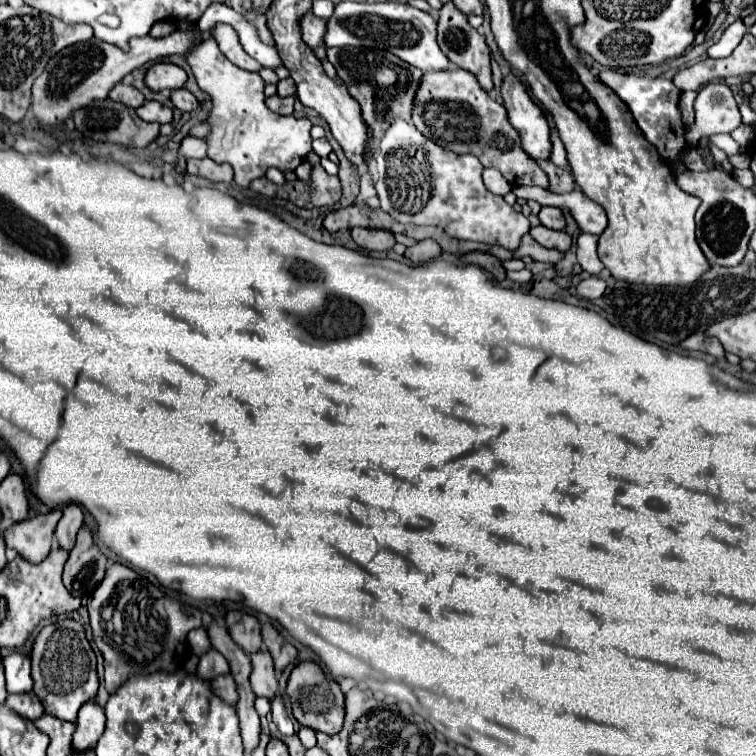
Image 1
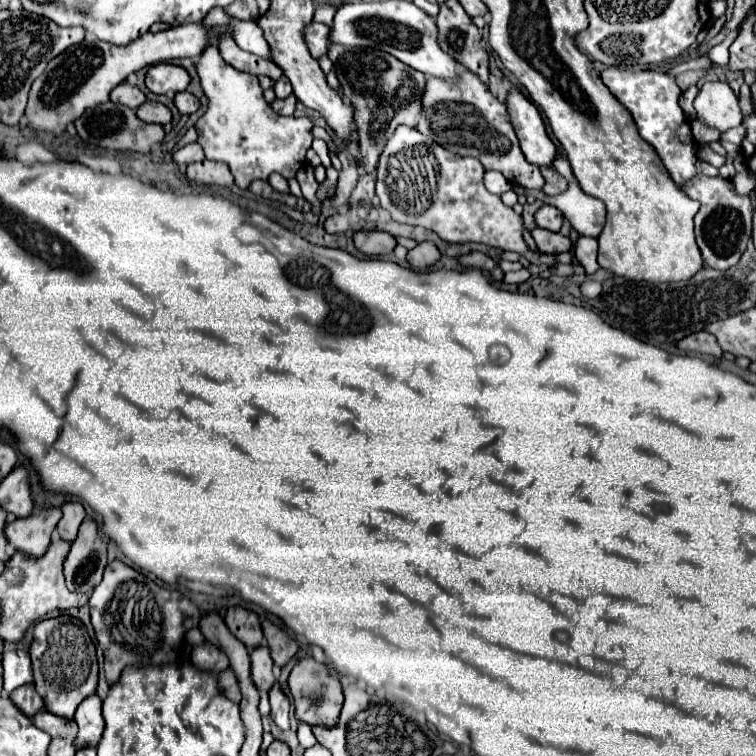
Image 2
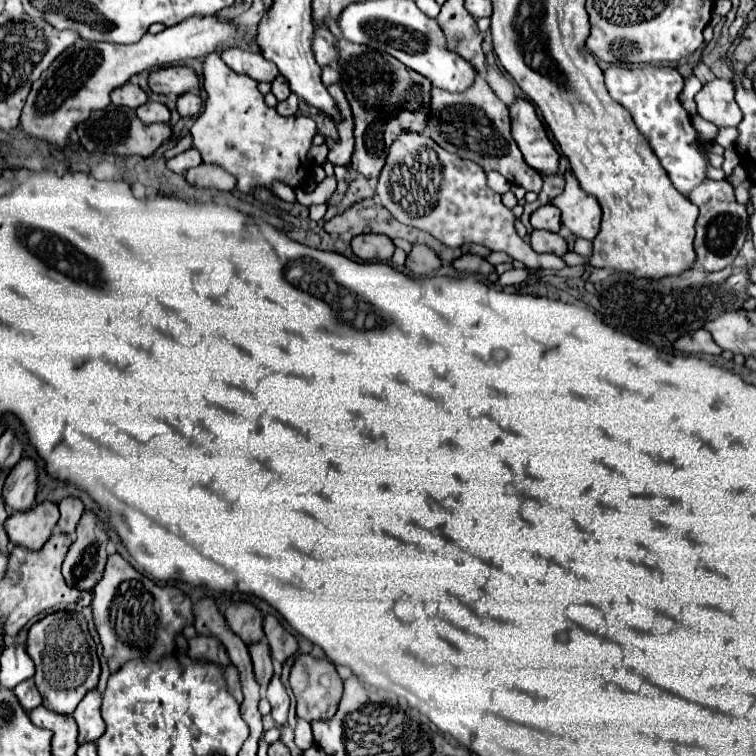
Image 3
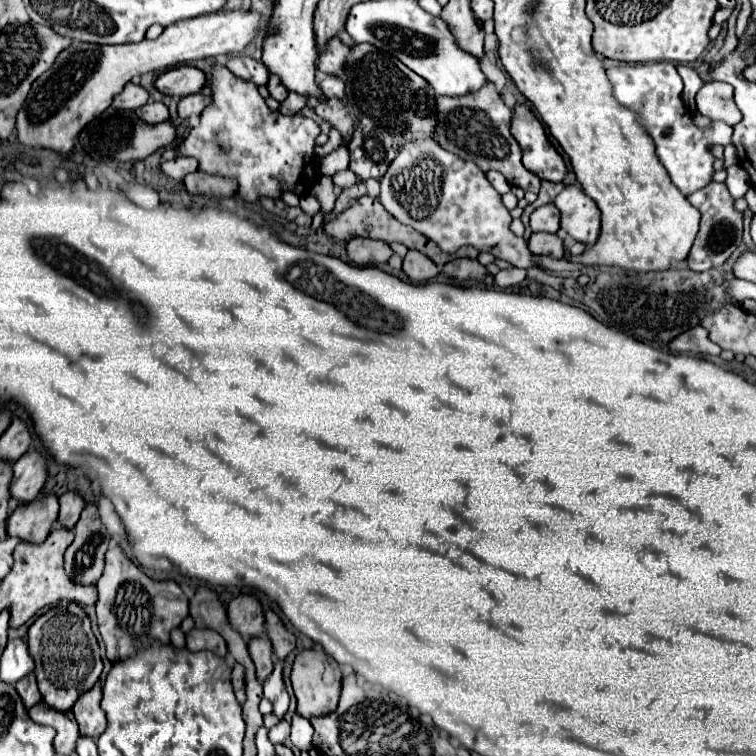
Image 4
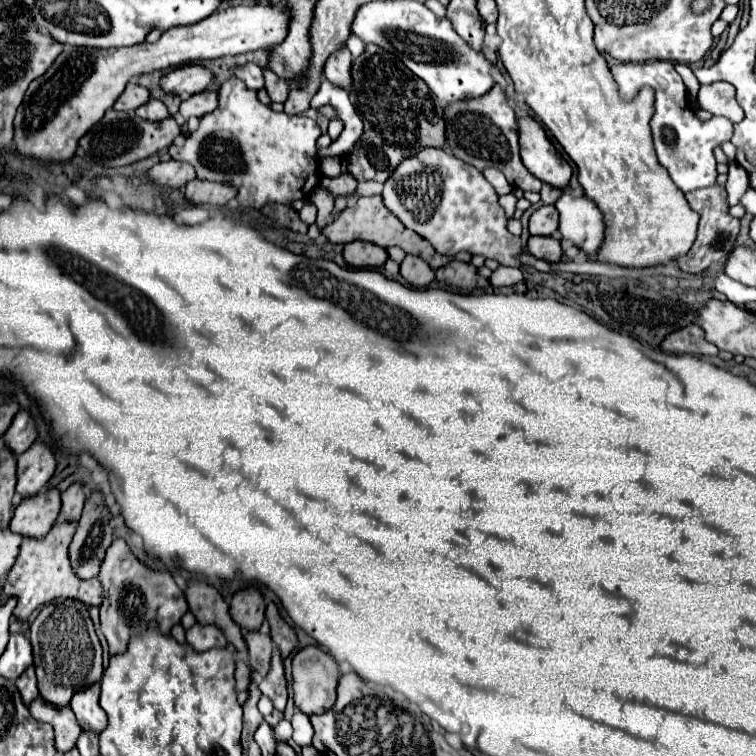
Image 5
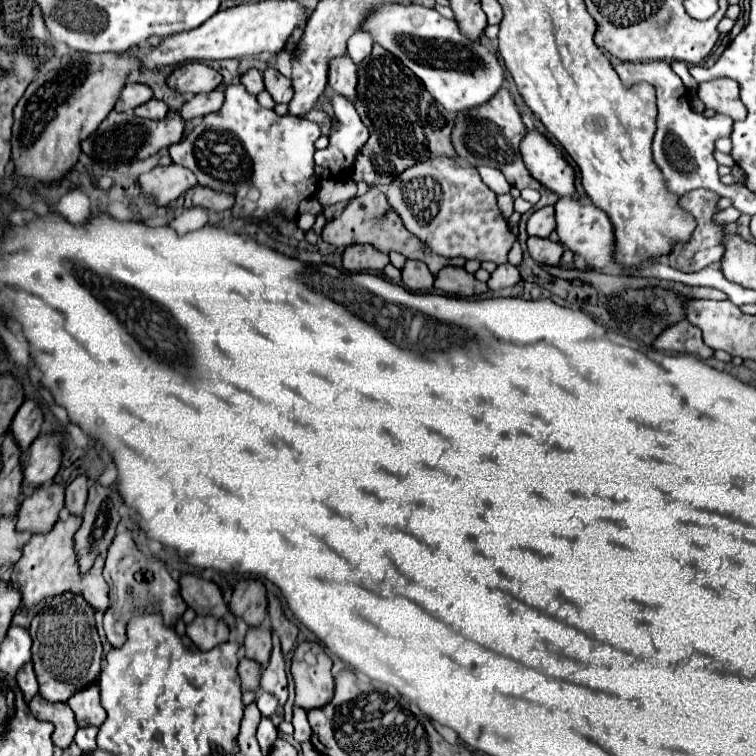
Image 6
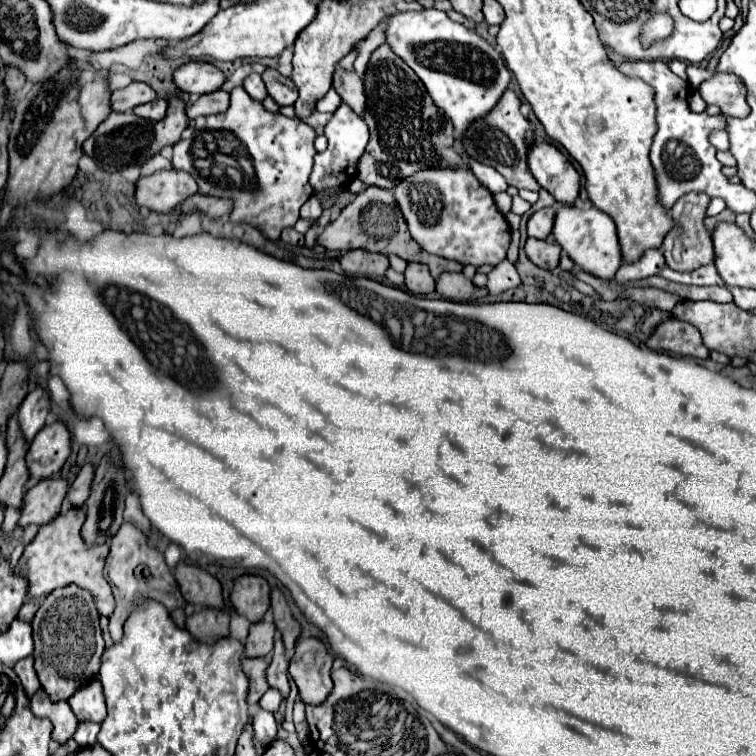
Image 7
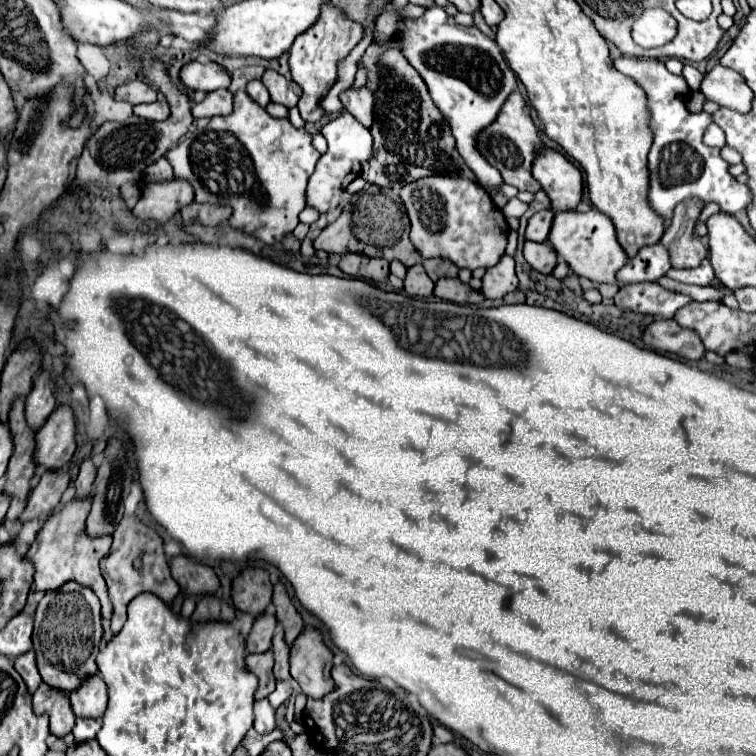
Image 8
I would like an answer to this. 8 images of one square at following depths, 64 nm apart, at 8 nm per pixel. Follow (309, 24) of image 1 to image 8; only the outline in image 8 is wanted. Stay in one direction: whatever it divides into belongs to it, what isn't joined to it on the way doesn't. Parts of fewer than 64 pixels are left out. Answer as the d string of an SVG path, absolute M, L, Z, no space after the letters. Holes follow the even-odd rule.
M362 86L362 88L346 88L344 92L340 92L340 100L344 104L344 110L348 112L356 112L356 118L370 128L372 120L374 120L374 112L372 112L372 92Z

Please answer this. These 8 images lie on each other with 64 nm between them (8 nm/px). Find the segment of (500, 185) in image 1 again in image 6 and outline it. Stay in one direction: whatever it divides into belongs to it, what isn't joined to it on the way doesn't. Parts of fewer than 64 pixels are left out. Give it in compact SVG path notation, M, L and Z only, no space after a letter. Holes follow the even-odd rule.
M478 168L480 178L484 180L484 184L488 184L496 194L508 194L510 192L510 184L506 182L504 174L498 172L496 168Z

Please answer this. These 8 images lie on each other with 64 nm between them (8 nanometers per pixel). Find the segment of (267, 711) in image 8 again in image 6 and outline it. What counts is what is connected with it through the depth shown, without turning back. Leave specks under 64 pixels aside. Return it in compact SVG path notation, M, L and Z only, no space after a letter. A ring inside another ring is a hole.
M264 716L264 718L260 720L260 724L258 724L258 732L256 732L256 740L258 740L258 744L260 744L260 748L262 748L264 754L270 754L272 744L274 744L276 738L278 738L278 730L276 730L276 726L270 722L270 718Z

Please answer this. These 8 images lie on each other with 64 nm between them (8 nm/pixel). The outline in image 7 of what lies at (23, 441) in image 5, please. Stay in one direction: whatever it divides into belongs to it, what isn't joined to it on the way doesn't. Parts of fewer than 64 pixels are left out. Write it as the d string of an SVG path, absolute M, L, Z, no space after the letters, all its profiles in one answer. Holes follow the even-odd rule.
M42 388L32 390L24 402L18 408L18 426L24 434L24 440L30 444L34 440L34 436L44 428L46 422L46 414L50 410L50 400L48 400L48 392Z

